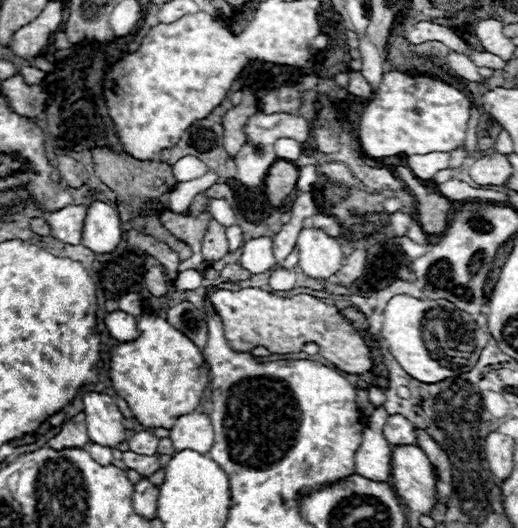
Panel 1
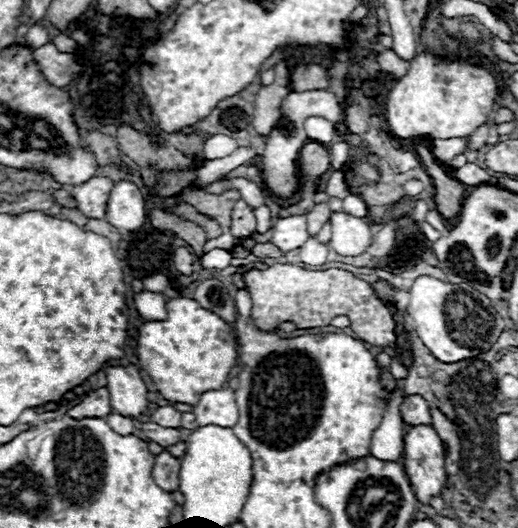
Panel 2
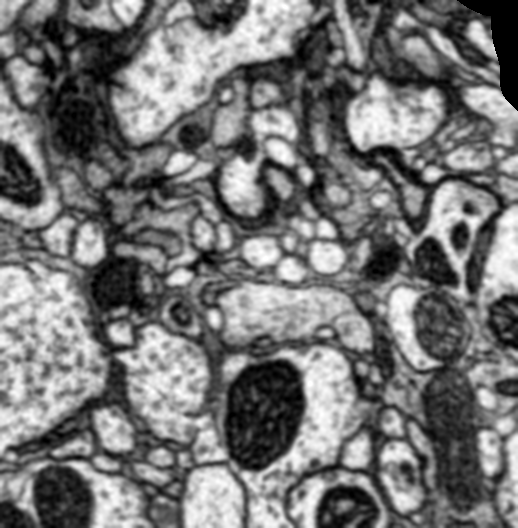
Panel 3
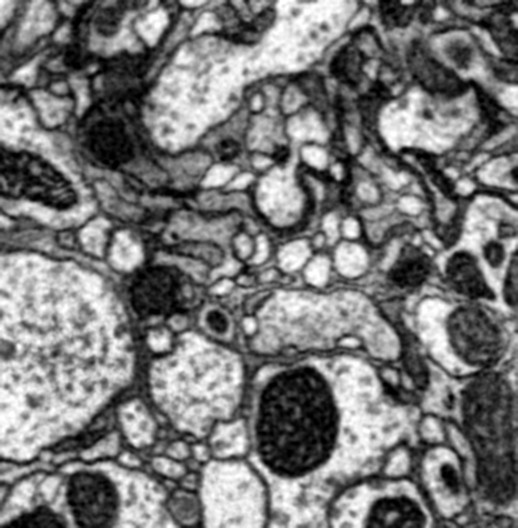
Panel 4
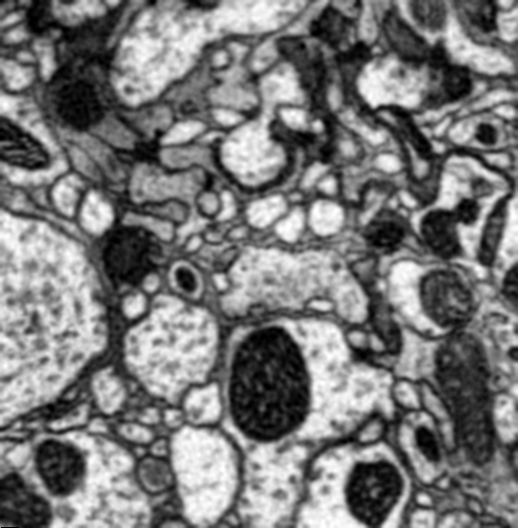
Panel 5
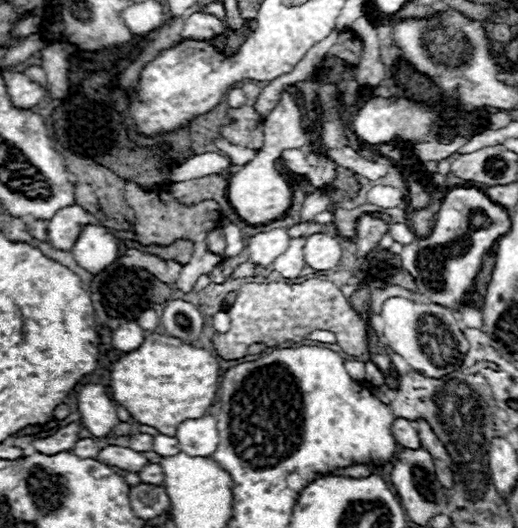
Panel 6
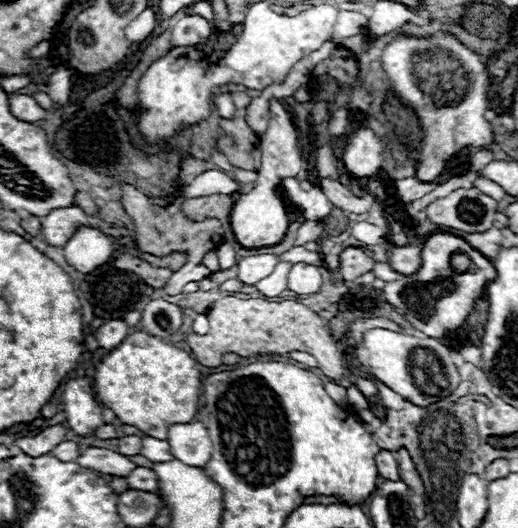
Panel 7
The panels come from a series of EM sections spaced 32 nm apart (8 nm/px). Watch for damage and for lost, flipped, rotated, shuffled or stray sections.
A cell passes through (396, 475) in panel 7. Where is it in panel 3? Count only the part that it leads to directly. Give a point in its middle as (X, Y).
(392, 423)

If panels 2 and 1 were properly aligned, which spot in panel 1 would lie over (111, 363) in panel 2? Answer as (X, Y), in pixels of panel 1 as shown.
(86, 389)

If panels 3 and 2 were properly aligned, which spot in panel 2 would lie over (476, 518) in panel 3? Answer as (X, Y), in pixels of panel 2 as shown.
(494, 502)

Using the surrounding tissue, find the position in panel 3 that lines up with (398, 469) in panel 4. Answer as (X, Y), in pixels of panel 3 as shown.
(353, 461)

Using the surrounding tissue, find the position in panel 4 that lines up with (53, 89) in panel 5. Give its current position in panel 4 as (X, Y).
(88, 125)

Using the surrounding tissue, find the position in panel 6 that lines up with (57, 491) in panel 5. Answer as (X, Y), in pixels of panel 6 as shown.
(46, 516)

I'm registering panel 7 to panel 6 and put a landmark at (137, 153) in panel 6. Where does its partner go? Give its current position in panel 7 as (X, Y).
(139, 165)

